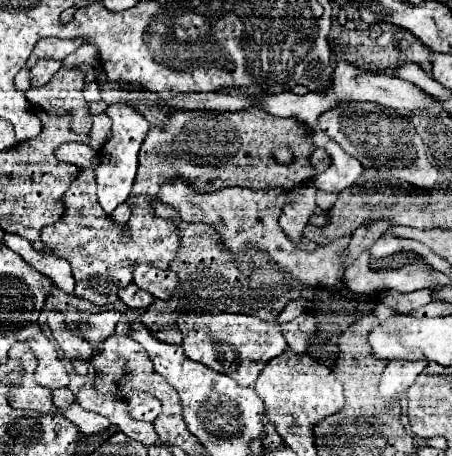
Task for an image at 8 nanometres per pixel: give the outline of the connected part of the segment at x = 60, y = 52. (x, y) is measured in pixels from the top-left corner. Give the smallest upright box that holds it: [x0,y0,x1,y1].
[27,38,83,68]

